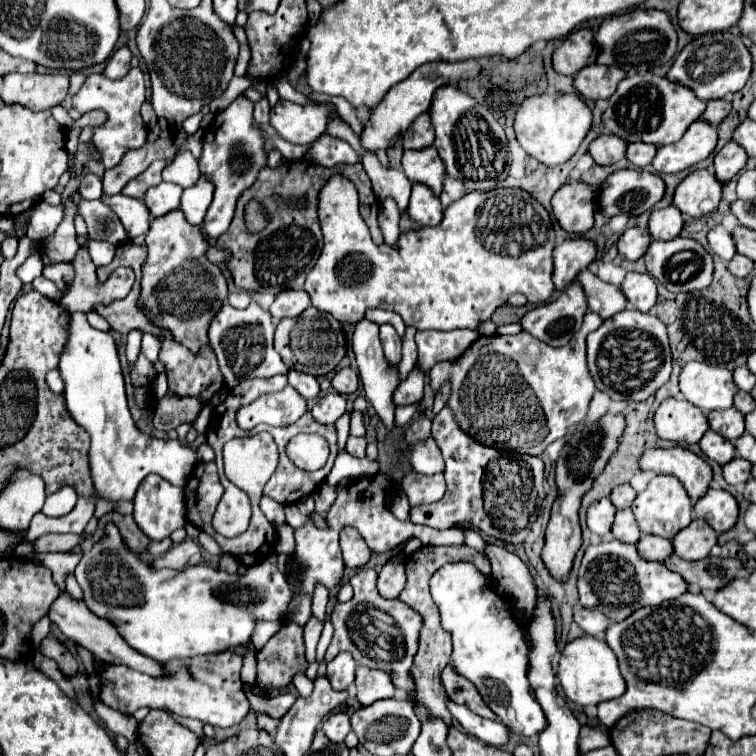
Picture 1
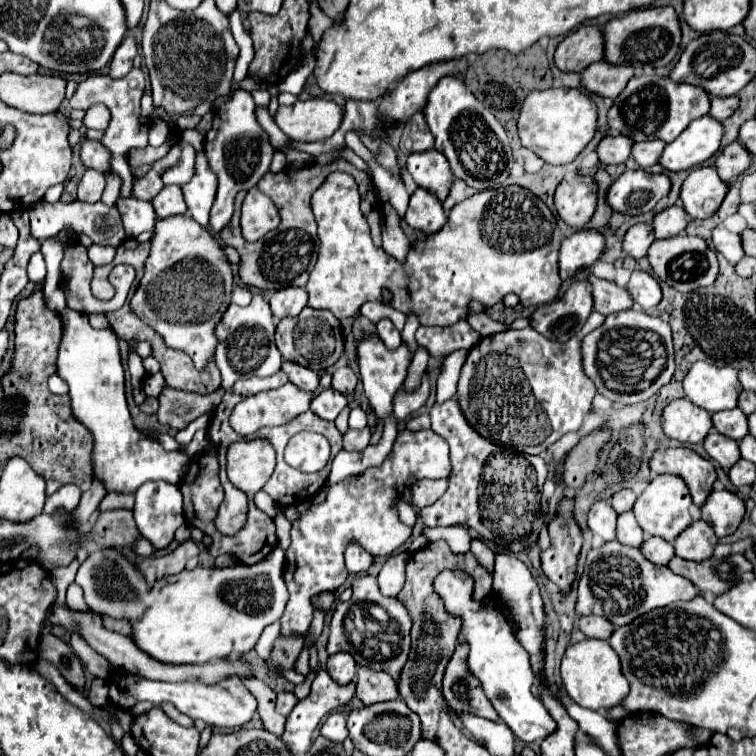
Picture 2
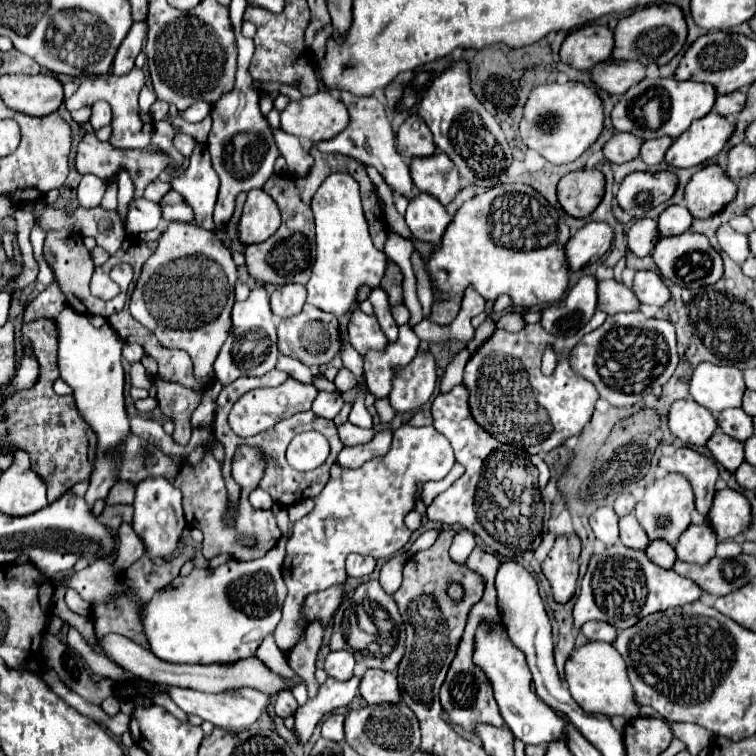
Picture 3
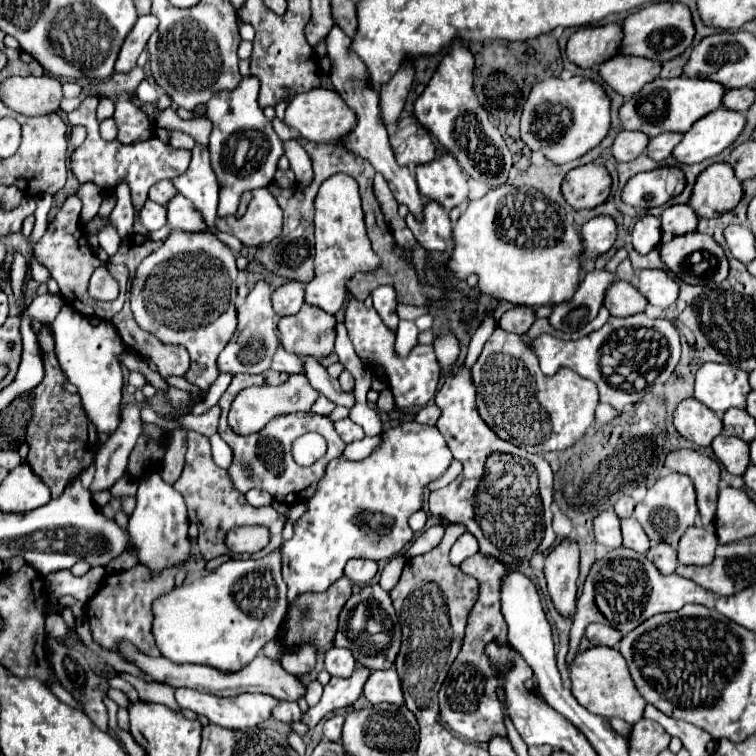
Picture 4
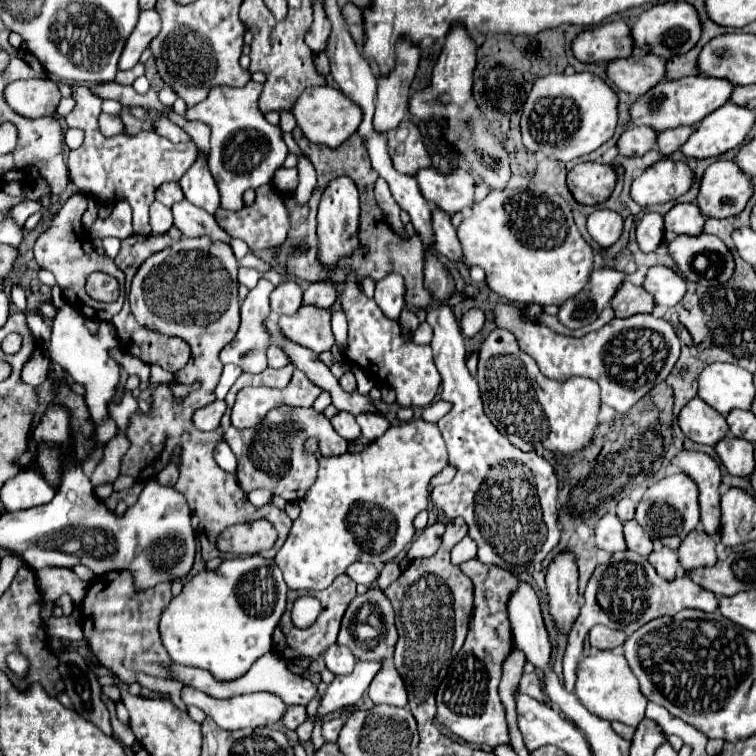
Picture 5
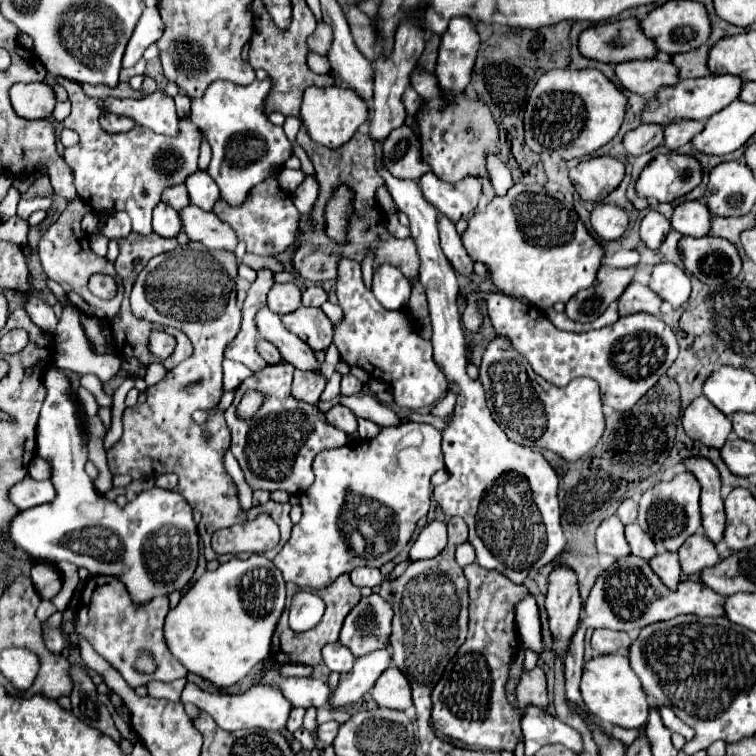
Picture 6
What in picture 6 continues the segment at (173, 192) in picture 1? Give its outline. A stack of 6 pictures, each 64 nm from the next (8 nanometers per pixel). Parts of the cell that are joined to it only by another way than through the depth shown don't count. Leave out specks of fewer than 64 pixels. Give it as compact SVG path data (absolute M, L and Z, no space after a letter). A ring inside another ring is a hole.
M190 204L188 208L180 210L184 232L194 242L202 242L210 250L228 250L234 252L238 238L232 228L228 228L226 222L222 222L214 212L196 208Z

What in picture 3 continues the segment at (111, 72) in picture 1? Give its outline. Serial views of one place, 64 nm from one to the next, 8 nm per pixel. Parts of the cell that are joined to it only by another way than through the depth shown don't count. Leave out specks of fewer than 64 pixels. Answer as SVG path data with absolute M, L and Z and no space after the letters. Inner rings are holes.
M140 20L140 22L132 24L128 36L124 38L122 46L118 48L118 54L116 54L114 66L112 66L112 74L122 76L122 74L128 74L134 68L134 60L144 46L146 34L148 34L148 22L146 20Z

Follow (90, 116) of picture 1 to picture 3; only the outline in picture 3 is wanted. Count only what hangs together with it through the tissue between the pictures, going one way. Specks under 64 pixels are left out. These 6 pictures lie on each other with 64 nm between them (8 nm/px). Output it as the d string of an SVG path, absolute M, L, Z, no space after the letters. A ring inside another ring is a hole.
M96 102L92 108L94 108L94 110L92 110L92 126L94 126L96 130L100 130L100 128L106 126L108 120L112 118L112 108L110 108L106 102Z

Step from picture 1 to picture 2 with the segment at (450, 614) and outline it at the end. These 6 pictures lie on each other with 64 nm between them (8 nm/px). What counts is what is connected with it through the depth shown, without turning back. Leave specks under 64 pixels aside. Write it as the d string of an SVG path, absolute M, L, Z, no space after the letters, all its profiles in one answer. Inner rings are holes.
M444 570L436 582L436 592L446 604L446 610L452 616L462 618L462 630L458 636L458 642L470 644L468 654L468 666L472 674L482 682L482 688L486 696L492 700L492 706L496 708L498 716L508 724L508 728L514 732L516 738L522 742L540 742L544 736L556 732L556 720L550 716L550 712L544 708L544 704L532 696L532 684L534 684L534 672L528 664L528 652L516 644L516 638L512 636L512 628L502 614L502 610L494 604L484 606L484 602L472 600L472 578L460 570L450 572Z

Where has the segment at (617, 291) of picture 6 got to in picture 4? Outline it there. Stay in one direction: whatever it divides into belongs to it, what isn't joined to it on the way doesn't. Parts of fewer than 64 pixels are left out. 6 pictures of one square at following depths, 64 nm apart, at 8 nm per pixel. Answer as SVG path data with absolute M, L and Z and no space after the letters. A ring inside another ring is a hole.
M608 270L588 272L580 288L572 296L572 300L568 304L558 304L552 310L552 316L548 318L550 324L556 330L570 330L570 332L584 328L588 322L596 318L598 310L604 304L606 290L612 286L614 280L616 280L614 274Z

